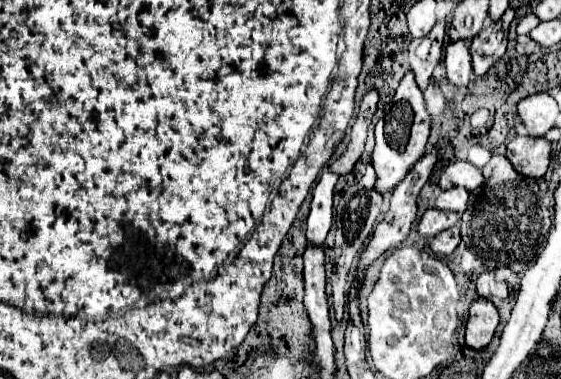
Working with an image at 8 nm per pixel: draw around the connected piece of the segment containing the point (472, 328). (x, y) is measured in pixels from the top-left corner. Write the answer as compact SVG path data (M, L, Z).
M477 298L471 308L469 308L469 318L467 318L467 330L465 330L465 340L467 346L473 350L485 348L499 324L499 314L493 302Z

